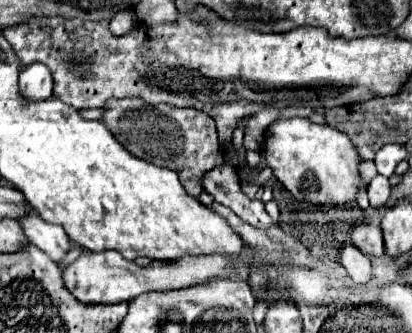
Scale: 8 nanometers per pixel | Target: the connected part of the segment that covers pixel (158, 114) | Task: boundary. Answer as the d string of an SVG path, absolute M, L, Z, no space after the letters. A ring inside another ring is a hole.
M109 100L105 104L105 124L109 130L129 148L135 152L137 158L149 160L151 164L165 166L171 170L183 170L183 188L191 196L199 196L201 176L205 170L223 164L223 156L217 144L217 130L211 116L195 110L195 108L173 108L169 104L141 104L141 100Z

